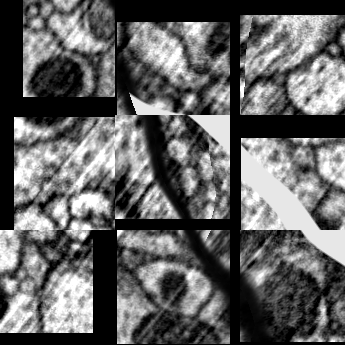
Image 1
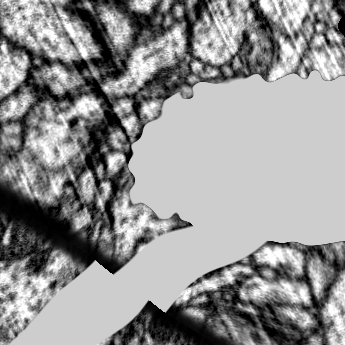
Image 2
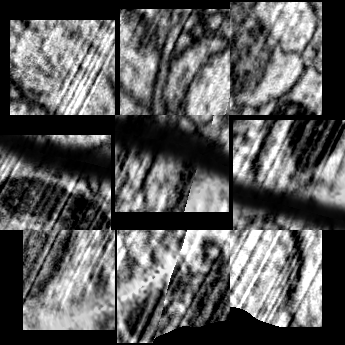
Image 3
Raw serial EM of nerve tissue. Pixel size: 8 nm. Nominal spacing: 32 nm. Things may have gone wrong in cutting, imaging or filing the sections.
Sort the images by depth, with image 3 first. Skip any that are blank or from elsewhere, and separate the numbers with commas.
3, 2, 1

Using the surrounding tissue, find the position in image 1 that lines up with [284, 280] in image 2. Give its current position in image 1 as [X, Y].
[87, 222]

